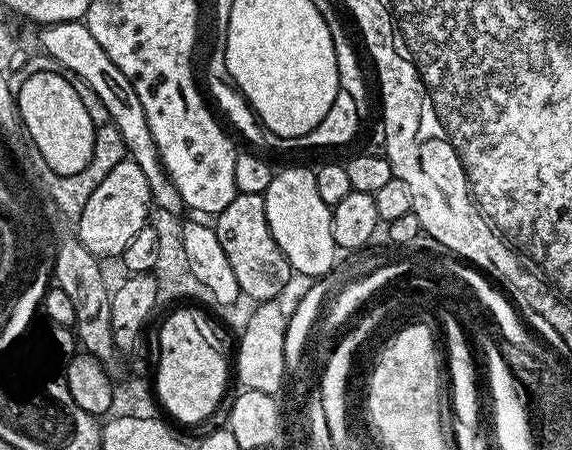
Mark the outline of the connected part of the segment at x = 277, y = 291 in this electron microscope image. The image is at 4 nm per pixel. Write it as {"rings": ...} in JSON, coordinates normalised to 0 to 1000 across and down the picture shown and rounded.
{"rings":[[[418,431],[376,480],[376,509],[383,524],[383,544],[388,547],[390,560],[397,567],[397,578],[404,587],[404,598],[411,602],[411,622],[418,622],[418,640],[423,656],[432,664],[442,662],[444,673],[476,671],[490,664],[491,651],[505,636],[505,616],[514,616],[516,602],[507,591],[502,569],[481,542],[481,524],[474,524],[474,507],[467,498],[467,462],[463,460],[462,431]]]}

